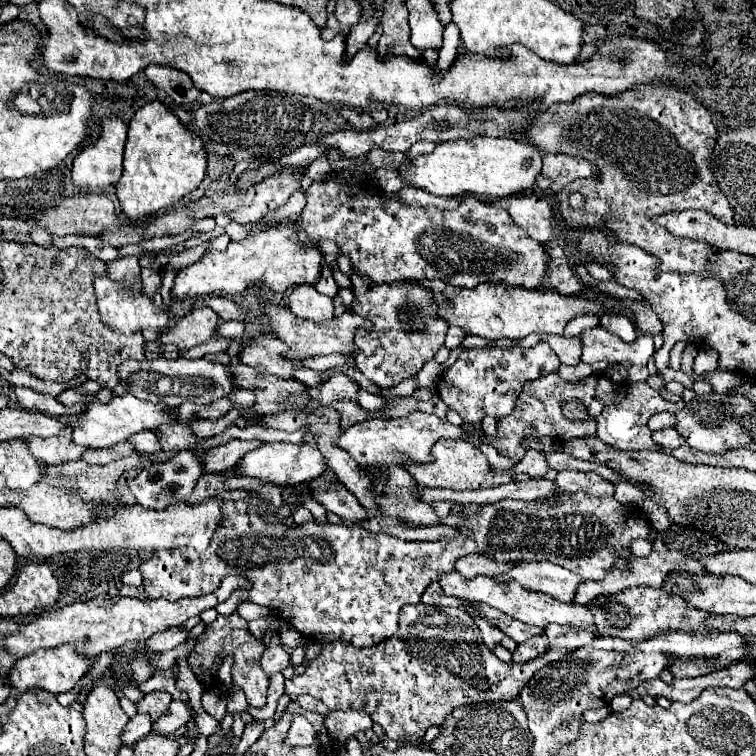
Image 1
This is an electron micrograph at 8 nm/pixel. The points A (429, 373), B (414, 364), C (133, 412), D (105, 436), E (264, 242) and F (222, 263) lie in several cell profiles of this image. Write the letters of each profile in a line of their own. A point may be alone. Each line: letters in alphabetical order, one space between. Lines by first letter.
A
B
C D
E F

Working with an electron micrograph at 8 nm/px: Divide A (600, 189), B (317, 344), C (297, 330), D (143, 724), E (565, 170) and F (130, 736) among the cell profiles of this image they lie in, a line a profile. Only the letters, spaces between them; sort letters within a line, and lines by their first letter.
A
B C
D F
E

